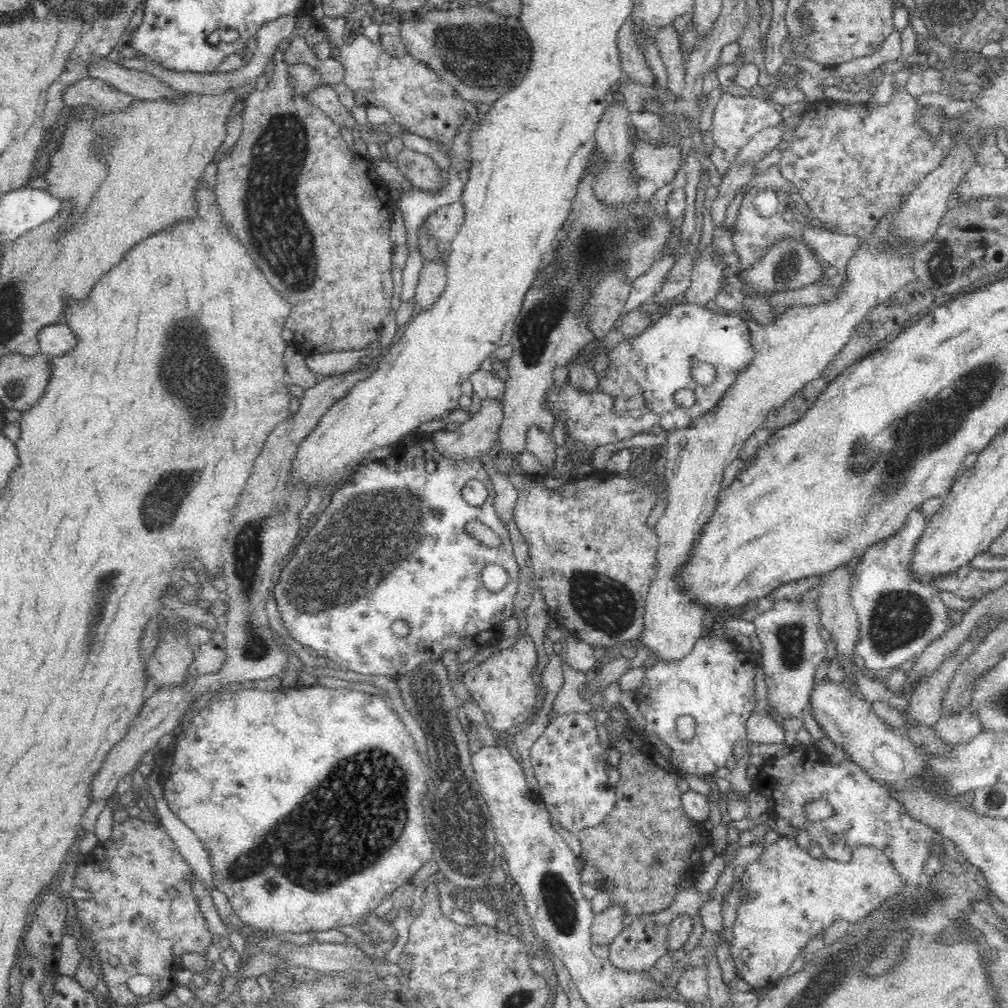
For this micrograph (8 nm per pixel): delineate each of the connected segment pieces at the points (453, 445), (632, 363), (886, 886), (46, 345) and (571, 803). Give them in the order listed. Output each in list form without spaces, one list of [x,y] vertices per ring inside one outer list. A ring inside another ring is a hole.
[[[498,399],[477,400],[471,419],[454,431],[438,429],[432,433],[434,446],[456,461],[476,459],[480,462],[481,454],[488,453],[496,445],[498,428],[504,418],[503,405]]]
[[[684,301],[672,302],[672,306],[662,313],[657,322],[648,325],[643,332],[633,337],[625,338],[610,350],[605,377],[599,379],[597,387],[591,393],[574,387],[568,380],[564,386],[554,385],[551,391],[547,392],[545,406],[555,416],[555,420],[564,422],[567,439],[582,442],[588,449],[594,449],[597,446],[628,440],[640,432],[648,432],[656,424],[664,428],[665,432],[688,428],[696,418],[717,406],[718,400],[736,382],[736,376],[748,368],[755,356],[750,329],[738,311],[721,312],[714,306],[702,307]],[[698,361],[714,366],[716,380],[712,384],[702,386],[692,378],[692,364]],[[682,388],[694,391],[695,402],[688,408],[674,401],[674,394]]]
[[[780,838],[775,843],[764,843],[763,851],[753,866],[746,868],[740,880],[740,903],[737,917],[732,925],[733,938],[731,956],[735,962],[737,976],[744,980],[747,988],[756,991],[771,989],[778,978],[788,972],[796,956],[814,937],[821,937],[834,920],[841,918],[852,924],[871,913],[886,898],[896,894],[906,884],[893,868],[892,863],[873,846],[853,848],[849,860],[840,862],[833,858],[813,858],[808,850],[800,847],[795,840]],[[744,892],[753,892],[754,898],[744,899]]]
[[[60,322],[44,326],[39,334],[40,350],[51,357],[62,356],[76,347],[78,338],[68,323]]]
[[[572,712],[550,721],[544,734],[532,745],[530,757],[533,774],[538,780],[539,791],[543,796],[543,807],[549,812],[551,823],[558,823],[564,830],[577,835],[586,828],[599,826],[616,806],[615,786],[610,785],[606,773],[611,764],[608,761],[607,749],[598,739],[594,716]]]

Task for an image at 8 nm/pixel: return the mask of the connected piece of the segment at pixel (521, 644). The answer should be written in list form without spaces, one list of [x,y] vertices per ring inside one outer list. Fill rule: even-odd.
[[[522,632],[510,648],[490,655],[462,676],[461,680],[468,693],[486,716],[486,726],[494,732],[506,733],[511,728],[515,729],[533,712],[537,702],[537,687],[532,679],[536,660],[538,652],[533,638]]]

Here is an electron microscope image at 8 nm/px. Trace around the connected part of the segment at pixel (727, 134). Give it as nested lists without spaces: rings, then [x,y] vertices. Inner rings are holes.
[[[727,91],[720,96],[713,112],[714,126],[712,126],[712,139],[714,146],[724,149],[724,157],[730,163],[734,162],[739,150],[763,128],[776,126],[782,117],[775,110],[771,102],[760,96],[734,96]]]

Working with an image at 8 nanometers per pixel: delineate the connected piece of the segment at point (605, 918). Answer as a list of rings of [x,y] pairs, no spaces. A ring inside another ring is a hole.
[[[612,904],[602,912],[595,914],[591,926],[591,942],[596,945],[610,945],[612,940],[622,932],[626,921],[623,908]]]

